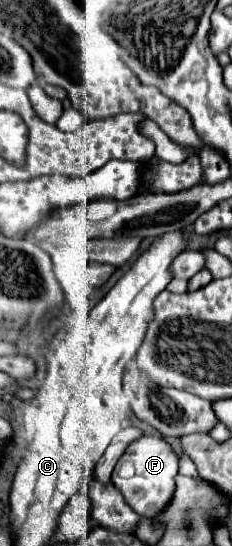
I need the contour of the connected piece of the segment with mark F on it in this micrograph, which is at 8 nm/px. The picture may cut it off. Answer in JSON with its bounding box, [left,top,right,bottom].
[112,435,178,517]

